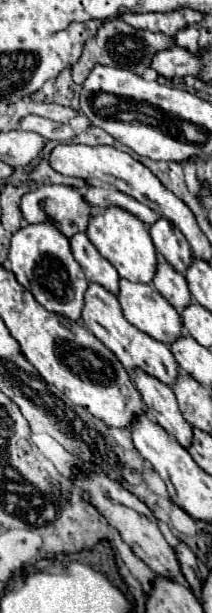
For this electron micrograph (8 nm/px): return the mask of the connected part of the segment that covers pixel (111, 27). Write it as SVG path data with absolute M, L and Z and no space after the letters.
M111 19L105 21L101 31L97 31L97 35L93 39L89 39L89 43L85 43L85 51L81 55L81 59L71 67L73 73L73 81L77 85L83 85L87 75L91 73L91 69L95 65L109 65L109 67L125 67L129 71L133 71L135 75L143 75L143 71L151 65L155 53L173 47L175 41L169 35L163 33L151 33L151 31L139 31L131 25L127 25L123 19Z

